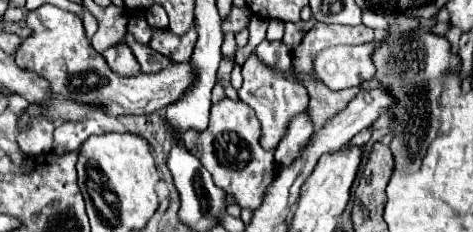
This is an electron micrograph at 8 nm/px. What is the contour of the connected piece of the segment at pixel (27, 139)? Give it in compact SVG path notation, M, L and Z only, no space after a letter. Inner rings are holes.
M36 118L28 130L20 128L18 144L28 156L48 154L52 150L52 132L54 132L52 122Z

